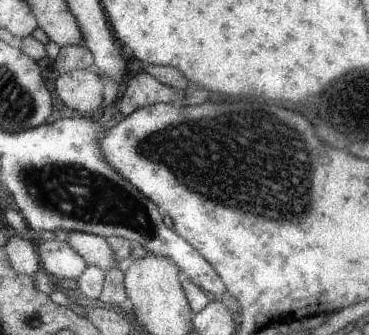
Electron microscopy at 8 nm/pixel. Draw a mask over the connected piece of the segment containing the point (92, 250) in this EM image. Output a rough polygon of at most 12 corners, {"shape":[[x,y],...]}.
{"shape":[[68,232],[67,244],[88,266],[117,268],[104,237]]}

